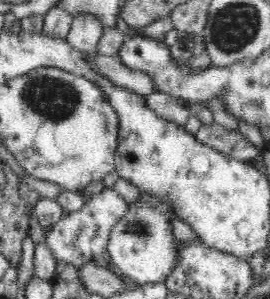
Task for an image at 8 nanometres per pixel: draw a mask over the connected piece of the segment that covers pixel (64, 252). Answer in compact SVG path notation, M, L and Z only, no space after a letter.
M104 188L98 195L90 196L78 211L63 213L59 221L43 227L40 241L62 265L82 267L87 262L101 261L108 254L108 241L114 225L127 212L128 205L113 188Z

